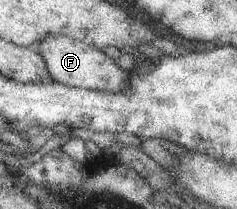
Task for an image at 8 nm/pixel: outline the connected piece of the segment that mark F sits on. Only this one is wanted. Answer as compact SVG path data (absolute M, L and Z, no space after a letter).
M46 35L37 42L34 52L42 57L48 74L57 83L69 87L108 92L116 92L127 87L129 72L118 68L114 59L103 54L100 49L92 48L83 42L62 35Z

